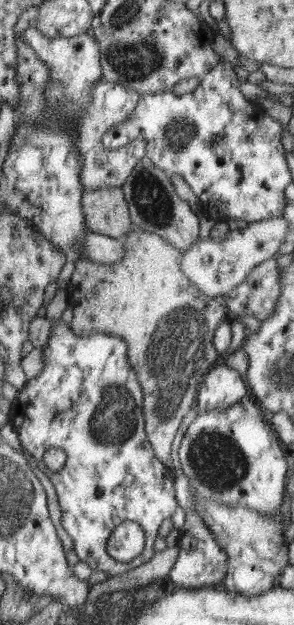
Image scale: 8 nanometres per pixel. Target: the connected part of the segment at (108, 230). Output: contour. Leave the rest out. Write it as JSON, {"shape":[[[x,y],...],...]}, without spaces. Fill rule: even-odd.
{"shape":[[[105,186],[82,194],[87,229],[112,238],[123,238],[134,225],[121,187]]]}

